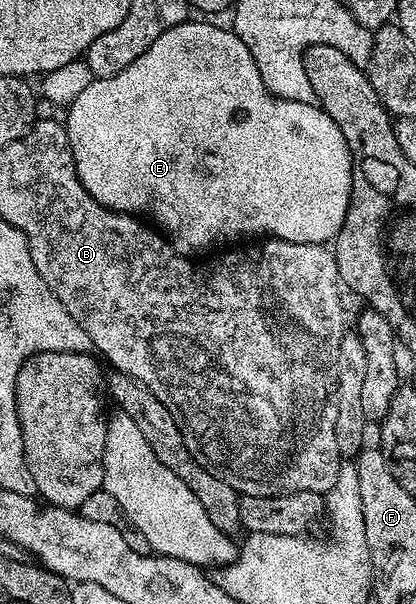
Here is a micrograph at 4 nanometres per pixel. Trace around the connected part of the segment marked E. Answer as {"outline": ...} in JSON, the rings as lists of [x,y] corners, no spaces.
{"outline":[[[190,22],[177,25],[161,33],[161,37],[157,37],[157,41],[153,41],[153,45],[149,45],[149,49],[145,49],[145,53],[141,53],[141,57],[137,57],[129,69],[121,69],[121,73],[108,79],[94,78],[66,110],[65,126],[73,161],[79,180],[87,192],[111,211],[121,211],[136,217],[146,216],[178,255],[199,257],[202,256],[199,255],[202,251],[209,250],[214,243],[219,243],[222,239],[235,239],[238,235],[259,235],[258,237],[284,239],[294,243],[326,244],[339,234],[345,221],[351,200],[351,154],[341,129],[337,129],[335,122],[315,103],[278,99],[272,95],[265,81],[261,81],[261,73],[257,73],[257,61],[253,61],[253,53],[249,53],[245,41],[241,41],[234,30],[226,31],[212,25]]]}

